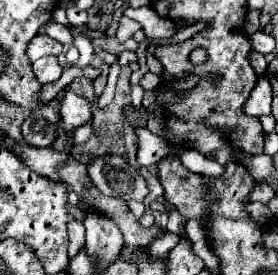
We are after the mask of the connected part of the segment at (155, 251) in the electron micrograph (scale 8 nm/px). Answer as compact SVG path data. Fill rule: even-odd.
M166 233L160 239L156 239L156 243L152 243L152 255L156 255L156 259L166 259L170 249L180 241L178 235L174 233Z

